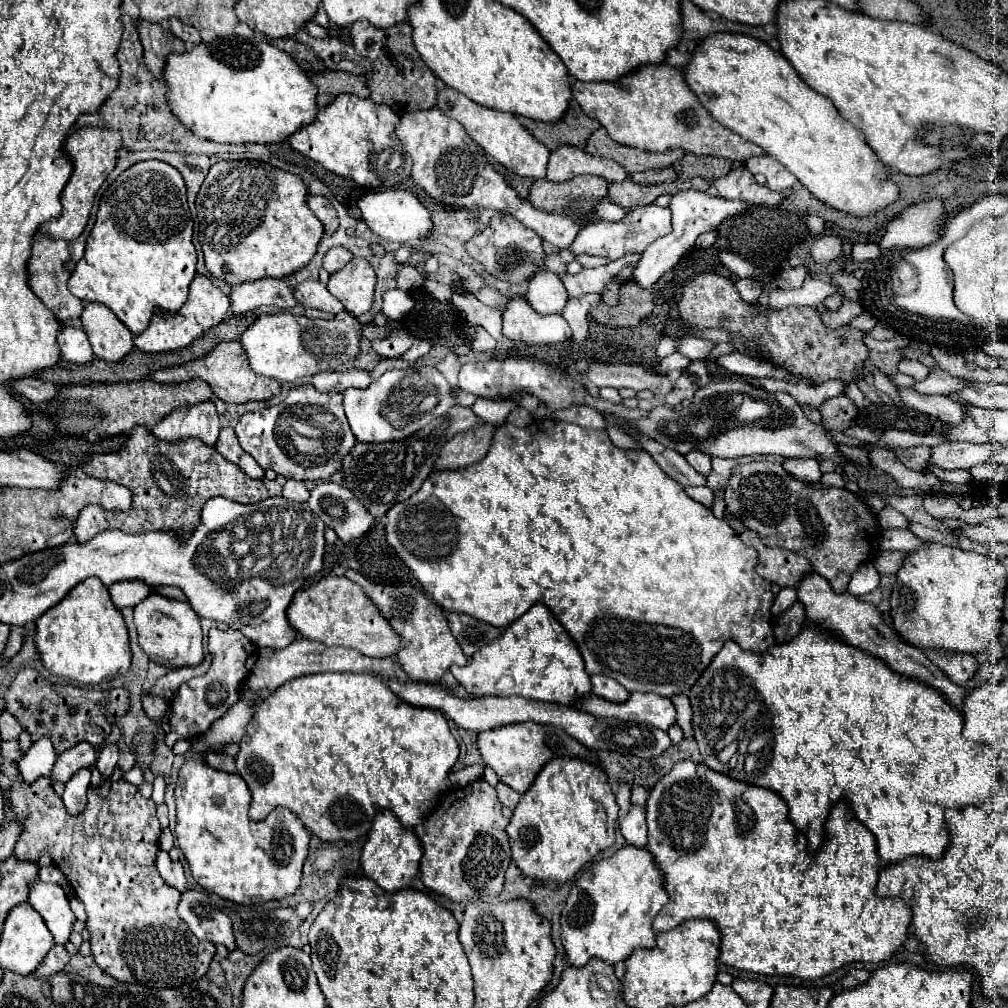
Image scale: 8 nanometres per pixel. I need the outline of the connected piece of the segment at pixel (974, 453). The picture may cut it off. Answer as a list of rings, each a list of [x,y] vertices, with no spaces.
[[[950,442],[930,448],[930,462],[942,470],[970,470],[976,464],[984,464],[990,452],[1004,444],[970,444],[970,442]]]

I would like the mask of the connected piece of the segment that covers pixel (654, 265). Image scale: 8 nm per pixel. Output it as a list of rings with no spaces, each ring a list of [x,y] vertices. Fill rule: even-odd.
[[[686,190],[686,192],[678,192],[672,198],[670,210],[672,210],[672,232],[664,238],[658,238],[654,244],[650,244],[644,252],[642,252],[642,260],[634,270],[634,280],[638,282],[640,288],[650,288],[654,286],[696,242],[698,234],[702,232],[710,232],[714,230],[722,220],[726,218],[734,218],[734,216],[742,216],[748,208],[752,208],[754,204],[748,202],[738,202],[738,200],[724,200],[724,198],[714,198],[706,192],[694,192],[694,190]]]

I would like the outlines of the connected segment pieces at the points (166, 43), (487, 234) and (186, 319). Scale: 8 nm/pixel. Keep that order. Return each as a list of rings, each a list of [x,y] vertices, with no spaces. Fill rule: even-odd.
[[[138,22],[138,30],[140,30],[142,44],[144,44],[146,66],[156,78],[162,78],[164,66],[166,66],[166,58],[170,54],[180,54],[186,48],[174,34],[164,30],[164,26],[150,24],[150,22]]]
[[[496,214],[492,218],[490,228],[486,228],[480,234],[476,234],[474,238],[470,238],[464,244],[464,248],[466,248],[468,256],[472,256],[474,260],[478,260],[484,266],[486,274],[490,274],[498,280],[512,282],[512,284],[528,282],[534,278],[536,272],[546,270],[546,264],[544,264],[546,254],[542,250],[542,238],[510,214]],[[516,252],[522,252],[522,254],[516,254]]]
[[[196,276],[194,282],[190,284],[190,294],[186,304],[182,306],[182,310],[178,310],[178,314],[172,316],[154,316],[150,326],[134,338],[134,346],[142,352],[168,352],[168,350],[180,350],[190,346],[198,336],[202,336],[204,332],[208,332],[212,326],[220,324],[230,308],[230,300],[228,296],[216,288],[212,284],[210,278],[206,276]]]

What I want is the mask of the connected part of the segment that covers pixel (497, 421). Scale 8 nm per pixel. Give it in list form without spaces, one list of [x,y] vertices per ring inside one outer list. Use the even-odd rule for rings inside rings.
[[[478,398],[472,406],[472,410],[476,412],[476,416],[480,416],[484,422],[500,426],[504,424],[506,416],[518,408],[518,404],[508,402],[508,400],[486,400],[486,398]]]

